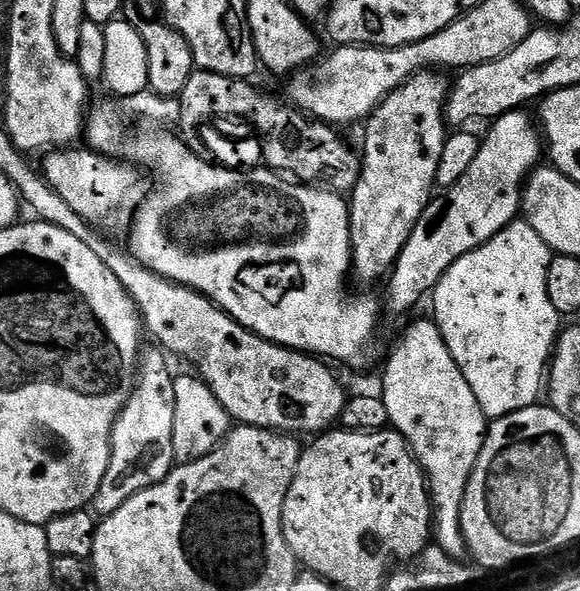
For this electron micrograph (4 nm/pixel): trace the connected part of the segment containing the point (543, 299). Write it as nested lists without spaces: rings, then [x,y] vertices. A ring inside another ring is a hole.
[[[516,218],[512,224],[505,226],[505,230],[501,230],[493,238],[489,238],[489,242],[485,242],[480,248],[461,258],[457,258],[457,262],[453,262],[449,266],[449,270],[443,273],[439,283],[433,289],[433,297],[435,296],[434,322],[441,330],[445,346],[449,346],[449,354],[453,354],[454,361],[463,372],[465,380],[469,382],[473,394],[477,394],[477,402],[488,418],[498,418],[505,414],[513,414],[522,408],[532,407],[538,401],[535,399],[541,396],[541,389],[545,384],[545,365],[548,363],[549,353],[554,349],[555,338],[561,331],[561,317],[559,311],[553,306],[553,302],[549,302],[549,290],[547,289],[547,268],[551,264],[552,255],[551,248],[545,246],[545,242],[541,242],[541,234],[537,234],[537,230],[533,230],[533,226],[529,226],[526,220]]]

